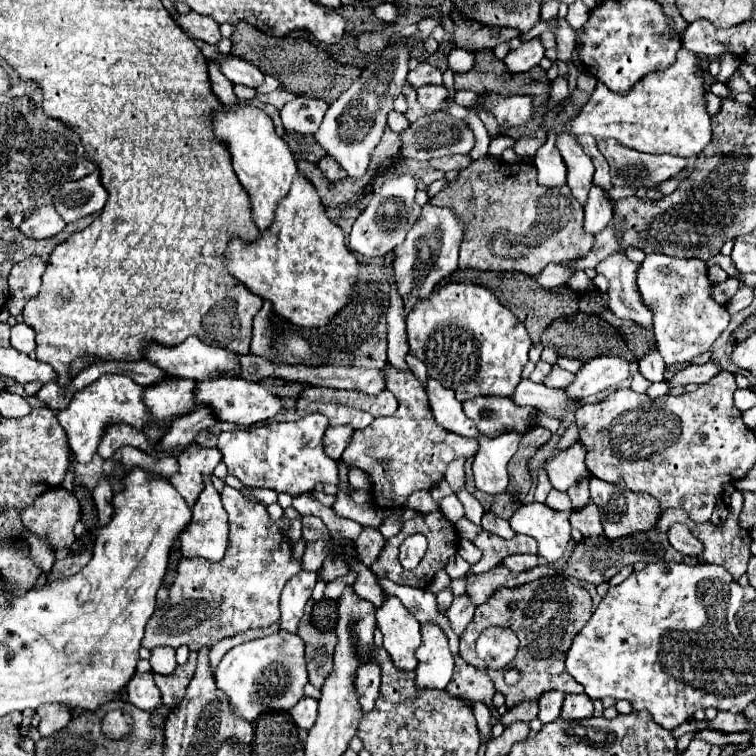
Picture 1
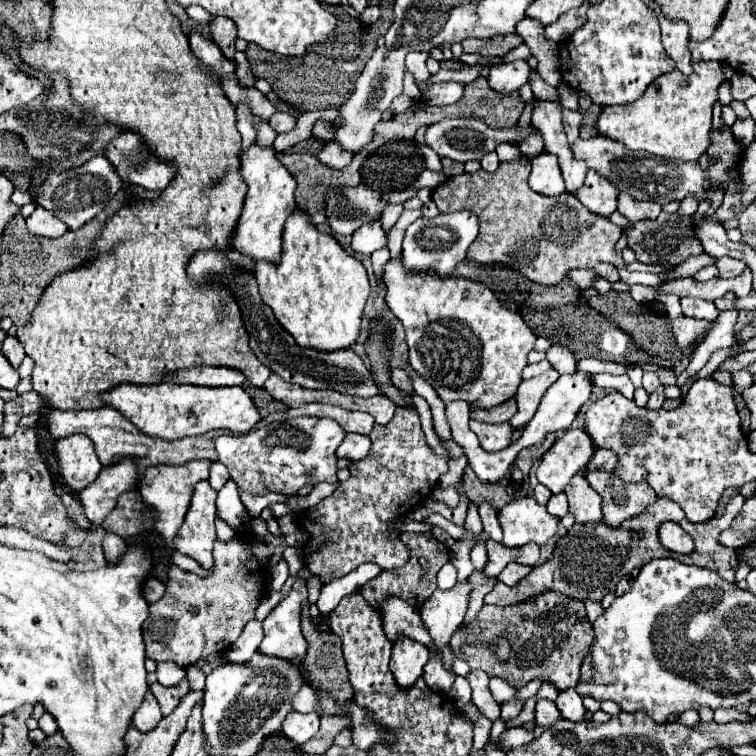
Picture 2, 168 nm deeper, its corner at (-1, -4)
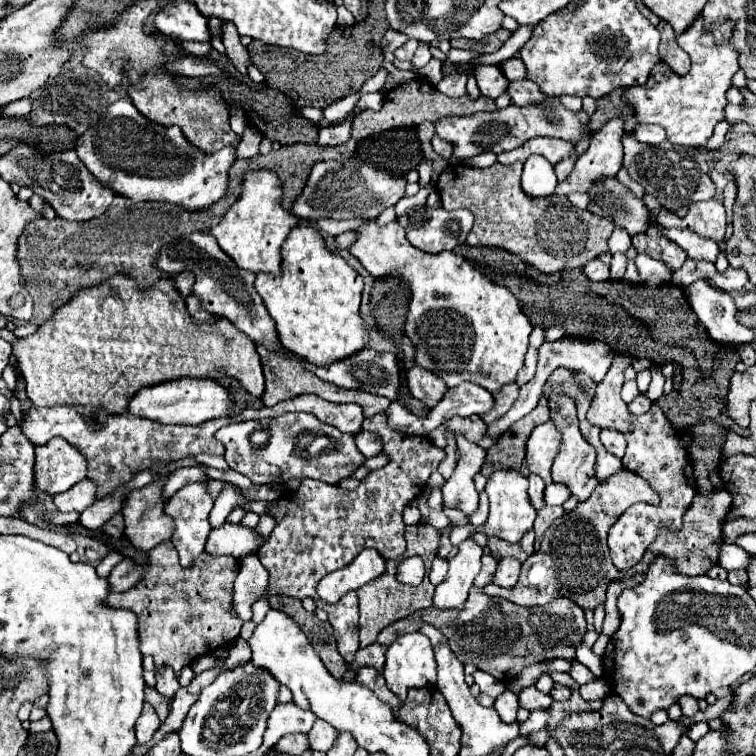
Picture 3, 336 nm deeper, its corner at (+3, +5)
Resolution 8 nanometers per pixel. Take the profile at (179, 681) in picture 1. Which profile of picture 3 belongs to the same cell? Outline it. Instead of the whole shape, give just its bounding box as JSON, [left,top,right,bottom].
[146,687,170,721]

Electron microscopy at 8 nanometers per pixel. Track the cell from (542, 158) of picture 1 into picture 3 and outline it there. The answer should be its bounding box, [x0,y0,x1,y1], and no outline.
[522,155,558,197]

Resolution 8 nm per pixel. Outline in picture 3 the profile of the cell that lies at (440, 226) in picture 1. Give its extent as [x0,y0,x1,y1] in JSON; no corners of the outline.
[400,207,472,253]

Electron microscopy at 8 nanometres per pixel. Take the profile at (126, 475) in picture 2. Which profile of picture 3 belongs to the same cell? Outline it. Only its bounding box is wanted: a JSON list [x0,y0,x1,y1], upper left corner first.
[54,479,96,513]

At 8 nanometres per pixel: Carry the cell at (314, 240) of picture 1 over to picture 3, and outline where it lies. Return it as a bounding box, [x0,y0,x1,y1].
[256,225,368,365]

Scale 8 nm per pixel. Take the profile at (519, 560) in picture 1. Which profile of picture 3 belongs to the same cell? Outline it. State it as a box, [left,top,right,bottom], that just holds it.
[494,559,522,587]

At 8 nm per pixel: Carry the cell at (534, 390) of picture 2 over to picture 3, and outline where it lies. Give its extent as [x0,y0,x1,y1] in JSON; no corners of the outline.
[482,383,520,425]

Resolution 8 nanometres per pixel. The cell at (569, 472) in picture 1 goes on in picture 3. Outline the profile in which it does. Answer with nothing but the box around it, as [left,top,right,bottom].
[526,421,562,485]

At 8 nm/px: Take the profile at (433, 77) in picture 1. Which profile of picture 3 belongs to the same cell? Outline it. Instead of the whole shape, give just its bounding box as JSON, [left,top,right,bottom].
[394,39,418,61]

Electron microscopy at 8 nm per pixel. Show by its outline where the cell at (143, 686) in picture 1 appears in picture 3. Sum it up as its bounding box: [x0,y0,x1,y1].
[136,703,160,743]

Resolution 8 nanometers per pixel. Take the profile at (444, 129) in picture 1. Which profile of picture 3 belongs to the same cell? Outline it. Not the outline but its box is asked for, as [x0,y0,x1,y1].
[434,97,582,159]

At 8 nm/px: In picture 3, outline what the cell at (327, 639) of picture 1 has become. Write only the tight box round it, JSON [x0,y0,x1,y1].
[270,595,348,679]

